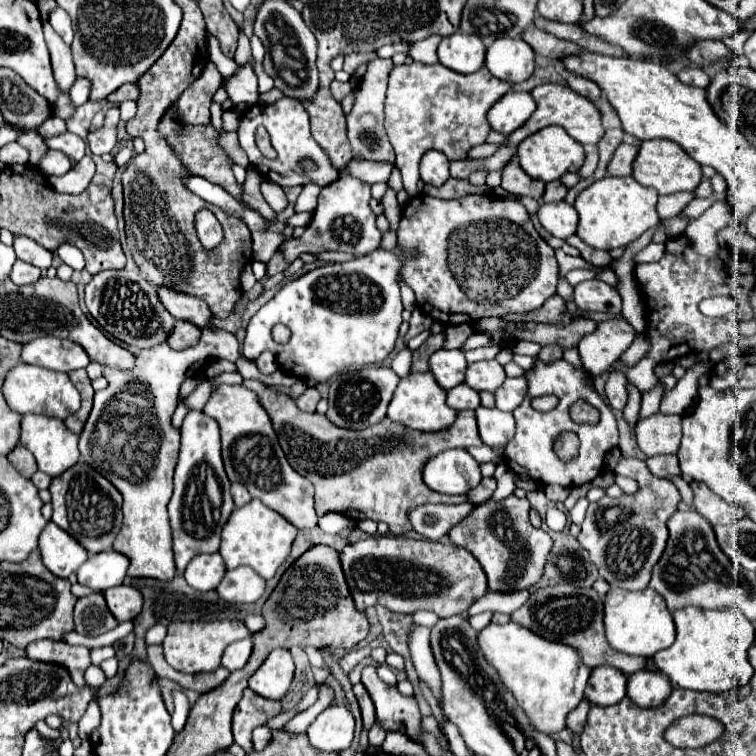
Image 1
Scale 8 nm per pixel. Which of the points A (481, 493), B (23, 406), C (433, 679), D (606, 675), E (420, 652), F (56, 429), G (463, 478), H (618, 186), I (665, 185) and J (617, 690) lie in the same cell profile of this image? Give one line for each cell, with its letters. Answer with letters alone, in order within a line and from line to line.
A
B
C E
D J
F
G
H
I

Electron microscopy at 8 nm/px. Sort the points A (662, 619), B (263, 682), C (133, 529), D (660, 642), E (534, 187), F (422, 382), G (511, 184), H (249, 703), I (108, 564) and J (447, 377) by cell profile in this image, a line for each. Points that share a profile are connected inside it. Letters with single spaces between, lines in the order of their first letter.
A D
B
C
E G
F
H
I
J

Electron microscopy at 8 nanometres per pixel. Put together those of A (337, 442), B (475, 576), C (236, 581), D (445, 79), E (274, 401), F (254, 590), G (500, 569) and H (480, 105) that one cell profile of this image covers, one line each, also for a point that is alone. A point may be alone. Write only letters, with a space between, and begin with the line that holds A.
A E
B
C F
D H
G

